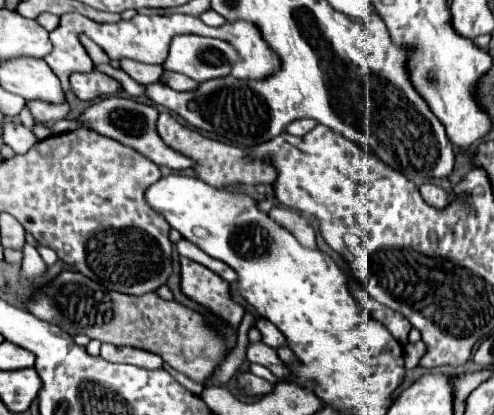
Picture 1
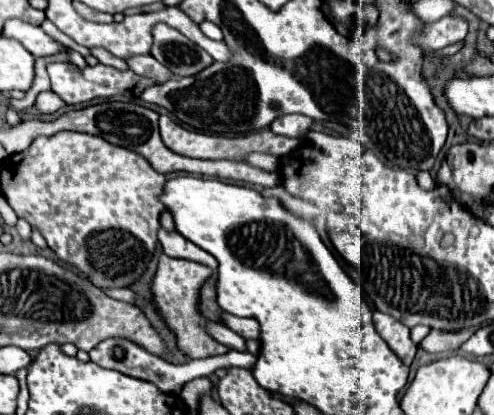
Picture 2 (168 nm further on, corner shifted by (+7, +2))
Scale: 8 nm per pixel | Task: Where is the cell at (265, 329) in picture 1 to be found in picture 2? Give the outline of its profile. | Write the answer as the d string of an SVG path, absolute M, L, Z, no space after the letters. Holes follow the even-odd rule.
M220 312L220 320L230 330L234 330L236 334L240 334L242 338L252 338L252 340L258 340L260 338L260 326L252 318L240 318L240 316L232 316L228 312Z

